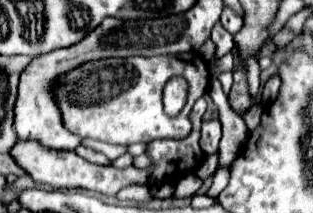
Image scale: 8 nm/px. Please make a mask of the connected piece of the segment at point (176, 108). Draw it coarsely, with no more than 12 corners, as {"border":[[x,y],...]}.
{"border":[[184,78],[164,88],[164,112],[176,116],[186,104]]}

